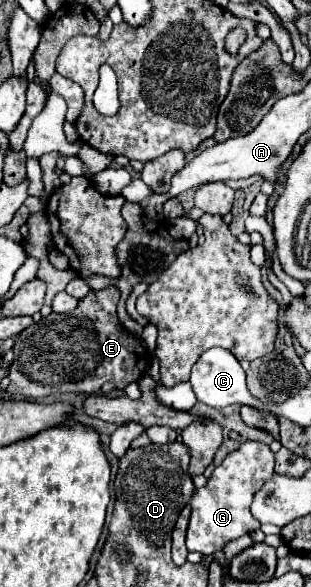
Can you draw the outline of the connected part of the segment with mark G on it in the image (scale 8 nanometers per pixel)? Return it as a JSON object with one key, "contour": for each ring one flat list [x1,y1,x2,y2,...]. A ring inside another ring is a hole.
{"contour":[[247,441,237,451,229,453,219,467,215,467,213,477,207,481,207,485,197,489,191,497,191,519,185,541,189,551,197,551,207,557,215,551,221,551,229,541,259,529,259,523,249,513,249,505,253,501,255,491,267,479,271,479,271,475,275,475,273,463,275,457,267,445]]}

